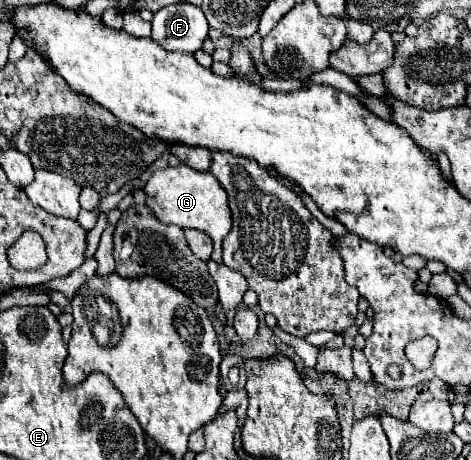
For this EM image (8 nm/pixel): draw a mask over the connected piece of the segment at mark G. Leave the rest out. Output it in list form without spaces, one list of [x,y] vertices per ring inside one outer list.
[[[179,164],[175,168],[167,166],[163,170],[157,170],[147,180],[143,192],[147,194],[145,204],[163,224],[177,224],[181,228],[201,230],[213,238],[215,250],[221,250],[221,242],[231,230],[231,210],[223,186],[219,186],[217,178],[211,172],[197,172],[185,164]]]

